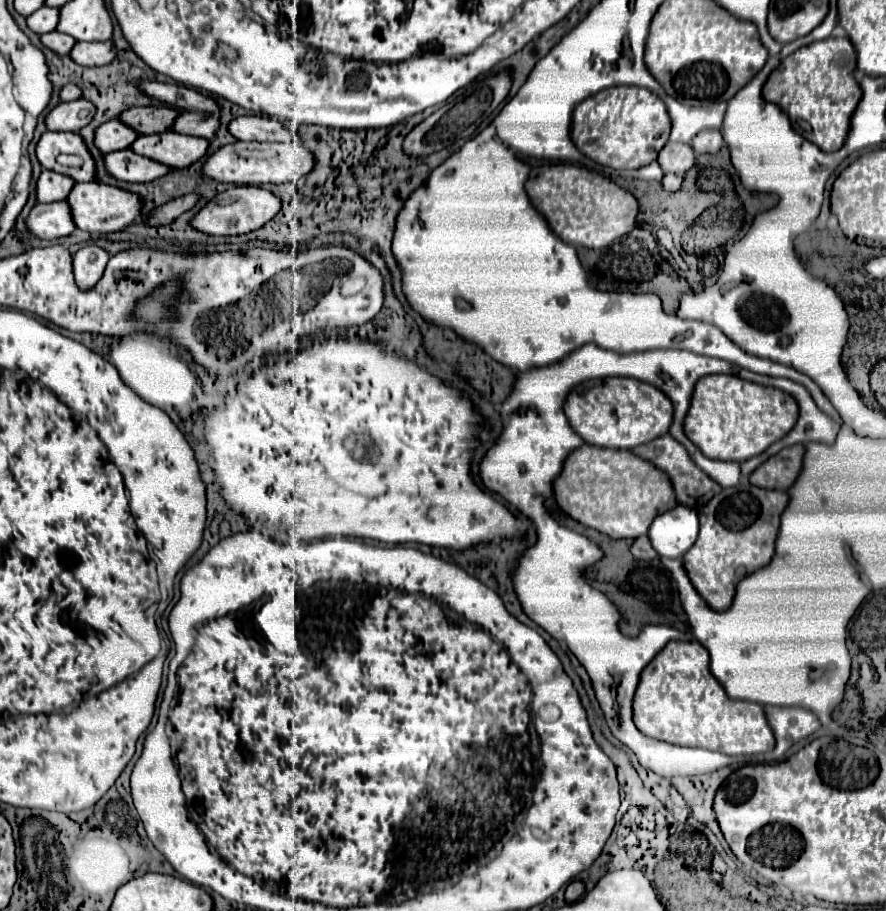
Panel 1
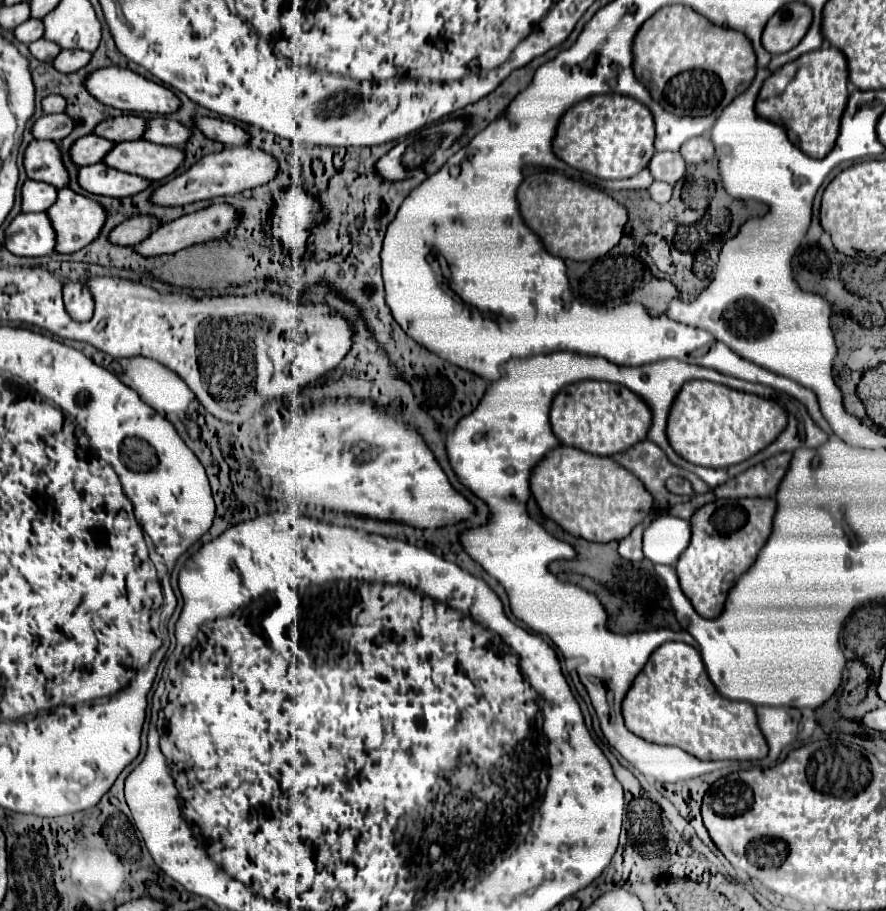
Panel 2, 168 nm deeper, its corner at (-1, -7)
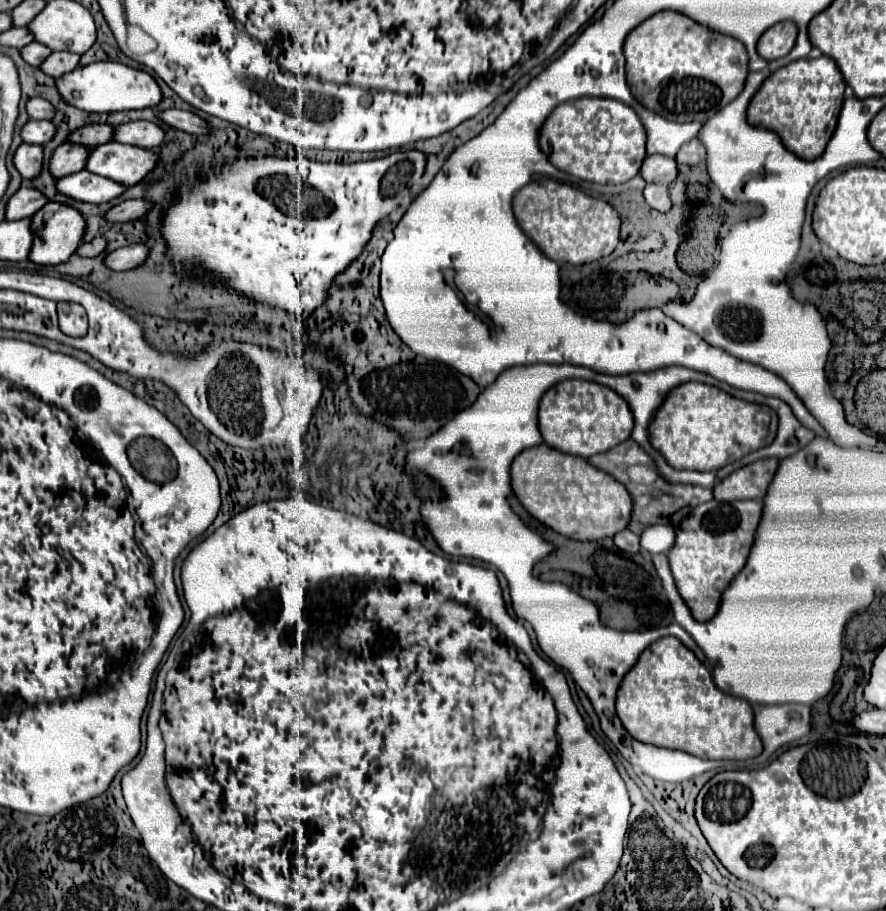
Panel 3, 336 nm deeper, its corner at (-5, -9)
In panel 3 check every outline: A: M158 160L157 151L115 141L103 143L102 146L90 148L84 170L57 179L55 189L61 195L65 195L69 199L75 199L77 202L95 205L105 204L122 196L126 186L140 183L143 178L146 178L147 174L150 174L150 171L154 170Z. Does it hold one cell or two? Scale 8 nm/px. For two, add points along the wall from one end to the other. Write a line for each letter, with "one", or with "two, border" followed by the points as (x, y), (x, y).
A: two, border (84, 170), (86, 169), (105, 178), (110, 178), (125, 186)

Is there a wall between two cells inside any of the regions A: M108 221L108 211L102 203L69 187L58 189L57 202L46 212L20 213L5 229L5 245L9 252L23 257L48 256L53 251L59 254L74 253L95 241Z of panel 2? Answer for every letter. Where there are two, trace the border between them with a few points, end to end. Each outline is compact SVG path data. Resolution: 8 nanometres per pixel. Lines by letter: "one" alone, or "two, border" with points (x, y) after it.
A: two, border (46, 211), (55, 234), (55, 250)

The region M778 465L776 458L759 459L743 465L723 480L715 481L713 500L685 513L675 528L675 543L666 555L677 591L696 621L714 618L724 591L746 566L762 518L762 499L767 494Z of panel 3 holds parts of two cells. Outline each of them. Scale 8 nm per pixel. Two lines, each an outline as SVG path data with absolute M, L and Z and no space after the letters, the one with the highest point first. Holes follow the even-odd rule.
M776 458L759 459L754 463L743 465L743 467L733 471L724 477L723 480L715 481L712 488L713 496L716 501L733 502L738 500L762 500L767 494L769 483L774 479L779 460Z
M713 498L685 513L675 528L675 543L666 555L677 591L696 621L714 618L724 591L746 566L762 509L762 500L721 502Z

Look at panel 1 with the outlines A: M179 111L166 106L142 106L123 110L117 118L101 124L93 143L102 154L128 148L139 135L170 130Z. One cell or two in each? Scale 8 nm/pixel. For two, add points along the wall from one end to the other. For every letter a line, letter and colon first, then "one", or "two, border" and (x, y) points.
A: two, border (116, 118), (127, 126), (138, 135)

